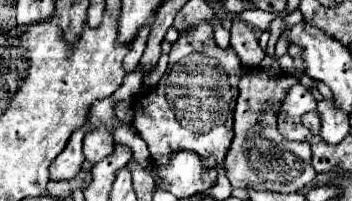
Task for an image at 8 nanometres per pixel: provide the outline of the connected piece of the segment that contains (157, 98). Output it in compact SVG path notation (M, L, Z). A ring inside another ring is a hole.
M200 24L194 30L182 34L176 44L172 44L170 50L170 64L164 76L158 82L158 88L148 94L134 100L134 120L132 126L138 130L138 136L148 144L152 166L162 168L168 166L170 156L178 150L190 150L196 152L206 168L216 168L222 164L224 168L224 156L232 142L232 112L236 106L238 96L238 80L242 74L242 62L236 56L234 48L222 50L212 40L212 26Z

